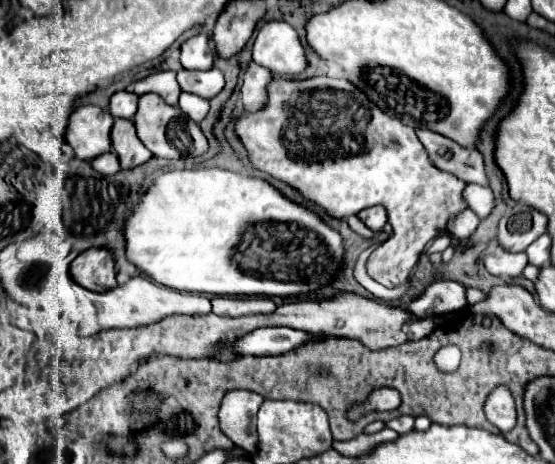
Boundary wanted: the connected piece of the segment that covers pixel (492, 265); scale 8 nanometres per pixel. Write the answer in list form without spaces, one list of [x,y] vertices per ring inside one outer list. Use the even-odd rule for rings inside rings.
[[[491,239],[487,249],[481,253],[481,263],[491,275],[507,275],[507,277],[519,277],[523,267],[527,265],[525,253],[509,253],[501,249],[497,239]]]

